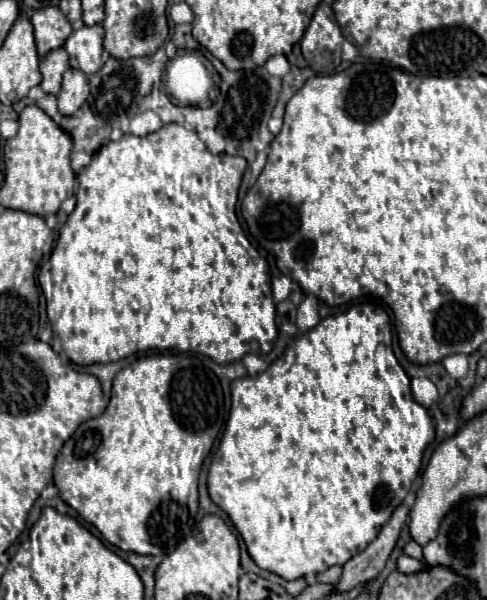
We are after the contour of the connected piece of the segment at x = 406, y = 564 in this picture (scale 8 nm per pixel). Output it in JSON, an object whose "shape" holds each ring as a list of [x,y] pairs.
{"shape":[[[407,554],[399,556],[399,560],[397,560],[397,570],[405,572],[405,574],[417,572],[417,570],[421,570],[421,566],[423,566],[423,562],[419,562],[419,560],[415,560],[415,558],[407,556]]]}

